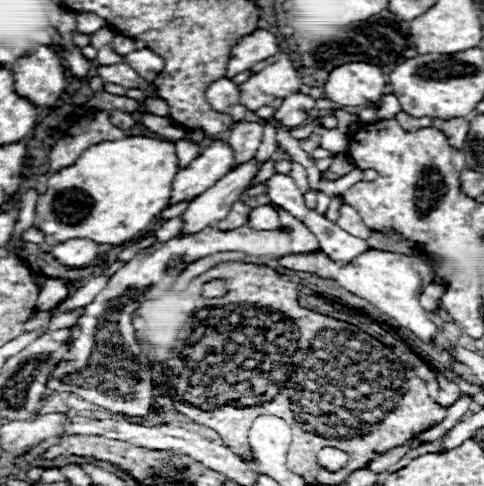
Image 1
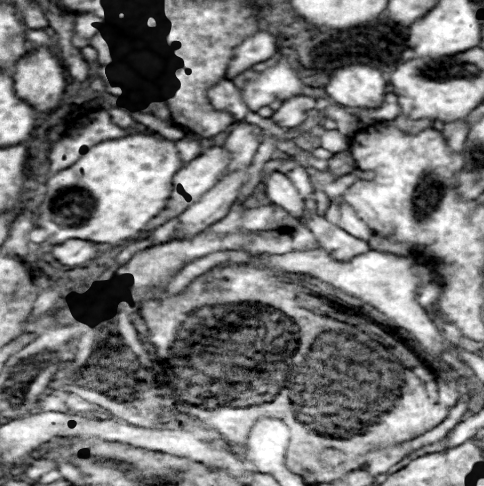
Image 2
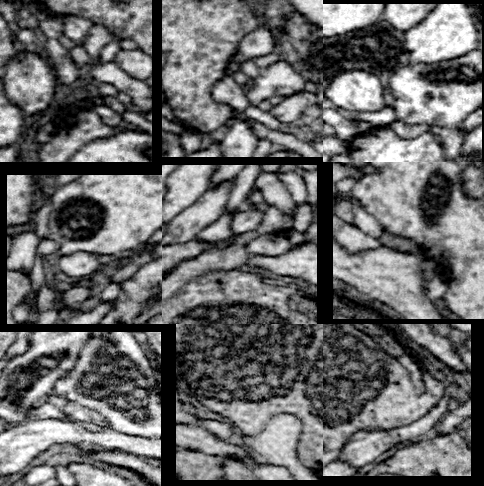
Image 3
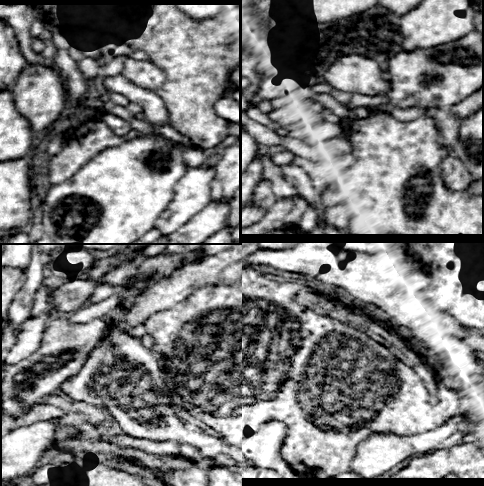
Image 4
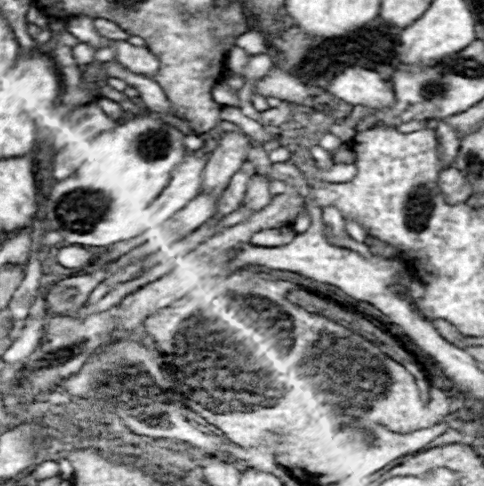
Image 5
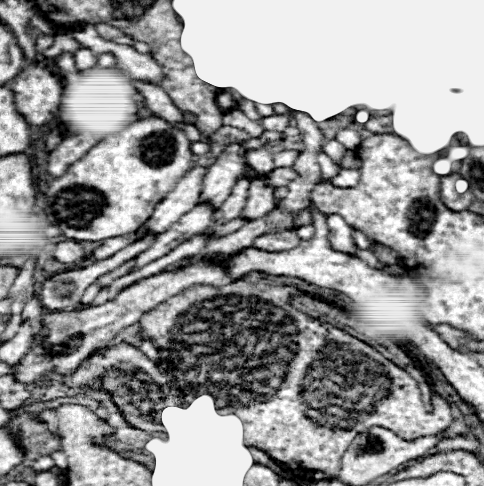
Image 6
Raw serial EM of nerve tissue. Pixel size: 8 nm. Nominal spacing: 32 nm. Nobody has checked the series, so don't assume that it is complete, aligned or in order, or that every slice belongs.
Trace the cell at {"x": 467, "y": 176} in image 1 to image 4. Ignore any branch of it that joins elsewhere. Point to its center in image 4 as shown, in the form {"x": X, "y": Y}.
{"x": 455, "y": 176}

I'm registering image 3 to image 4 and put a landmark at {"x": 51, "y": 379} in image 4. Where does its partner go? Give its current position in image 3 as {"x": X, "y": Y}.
{"x": 46, "y": 379}

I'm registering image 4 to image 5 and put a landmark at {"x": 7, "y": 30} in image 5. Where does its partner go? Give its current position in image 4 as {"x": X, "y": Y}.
{"x": 11, "y": 45}

